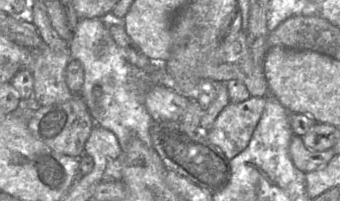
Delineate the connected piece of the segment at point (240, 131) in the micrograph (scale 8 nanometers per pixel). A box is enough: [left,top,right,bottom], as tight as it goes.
[203,97,266,160]

